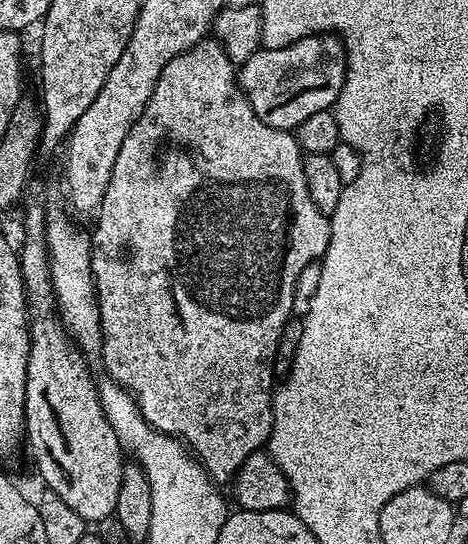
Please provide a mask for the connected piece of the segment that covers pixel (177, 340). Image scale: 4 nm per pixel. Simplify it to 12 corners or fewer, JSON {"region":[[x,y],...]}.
{"region":[[218,40],[90,266],[105,376],[216,483],[269,442],[329,216]]}

